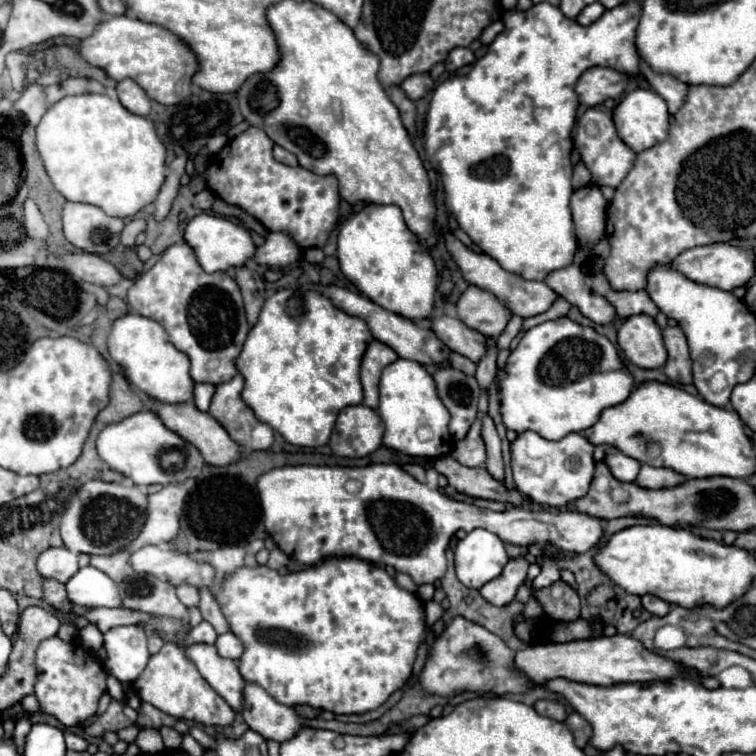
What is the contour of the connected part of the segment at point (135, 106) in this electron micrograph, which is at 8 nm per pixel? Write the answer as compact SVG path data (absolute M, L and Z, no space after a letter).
M131 78L127 80L121 80L117 84L117 94L119 94L119 100L121 104L131 112L131 114L137 114L137 116L147 116L149 110L151 110L151 98L143 92L143 88L133 82Z

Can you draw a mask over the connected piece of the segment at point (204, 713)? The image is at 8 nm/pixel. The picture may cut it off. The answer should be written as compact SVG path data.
M167 642L157 654L157 658L149 658L149 664L133 683L133 687L143 702L153 704L175 718L215 726L229 726L233 722L231 706L203 680L203 676L199 676L197 668L187 660L183 648L179 648L177 644Z

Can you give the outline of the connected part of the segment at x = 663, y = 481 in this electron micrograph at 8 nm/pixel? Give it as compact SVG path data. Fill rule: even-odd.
M643 464L635 478L635 484L641 488L657 490L657 488L673 488L675 484L681 484L683 480L685 480L685 476L681 476L669 468L651 468L651 466Z

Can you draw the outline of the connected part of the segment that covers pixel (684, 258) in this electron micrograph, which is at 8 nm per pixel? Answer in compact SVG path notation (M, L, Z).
M709 244L681 252L675 260L671 260L669 266L671 270L677 270L679 274L683 274L685 278L697 284L713 286L719 290L733 290L745 286L749 278L755 274L755 254L751 250L729 246L729 244Z

